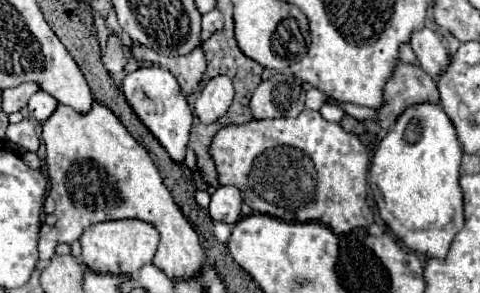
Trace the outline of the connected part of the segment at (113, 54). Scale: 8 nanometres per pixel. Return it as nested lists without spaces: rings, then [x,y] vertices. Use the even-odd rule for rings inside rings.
[[[109,33],[107,47],[105,47],[105,53],[103,53],[103,63],[105,63],[107,71],[111,75],[121,73],[125,69],[127,61],[129,61],[129,49],[127,49],[127,45],[121,41],[121,37],[117,33]]]

